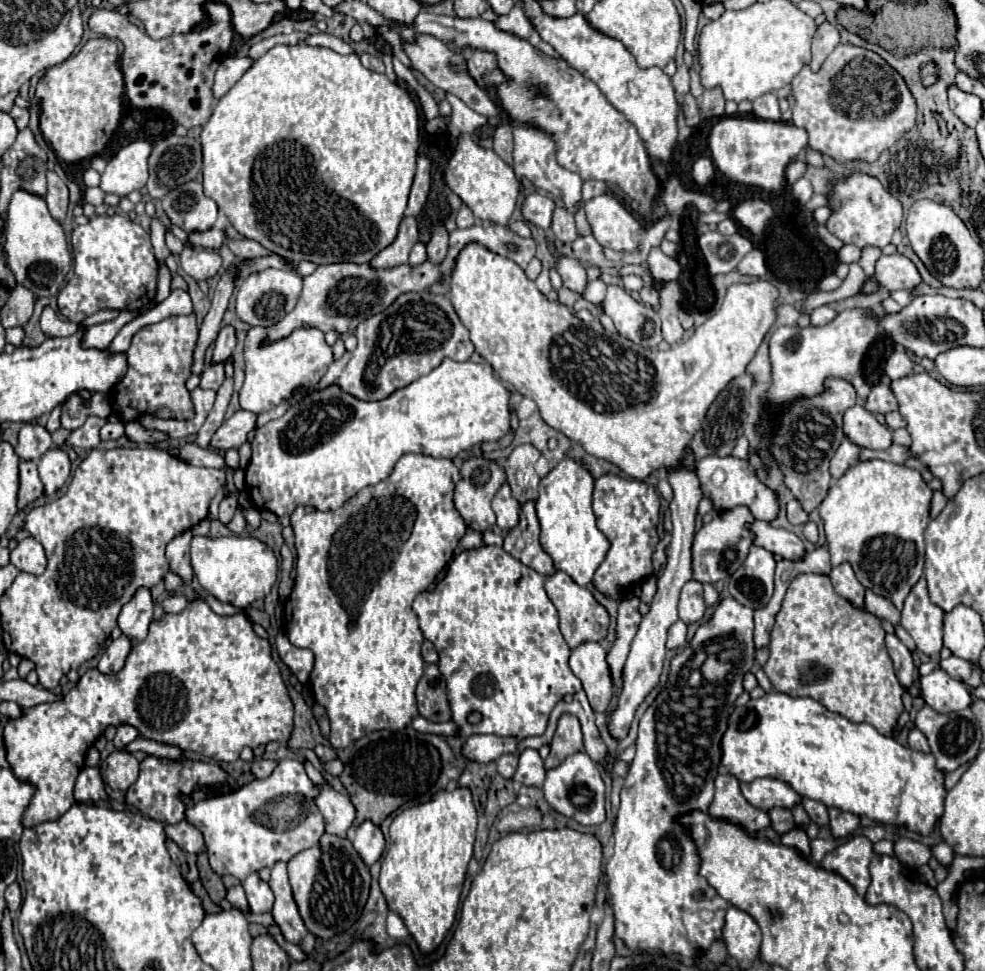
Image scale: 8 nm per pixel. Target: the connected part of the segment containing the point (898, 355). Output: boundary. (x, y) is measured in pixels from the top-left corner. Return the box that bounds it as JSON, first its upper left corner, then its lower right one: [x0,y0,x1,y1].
[884,349,912,381]

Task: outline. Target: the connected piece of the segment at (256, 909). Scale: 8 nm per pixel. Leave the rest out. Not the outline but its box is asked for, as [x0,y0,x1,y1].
[242,873,274,913]

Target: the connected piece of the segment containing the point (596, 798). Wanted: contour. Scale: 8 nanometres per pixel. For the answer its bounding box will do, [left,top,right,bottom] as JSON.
[542,753,606,825]

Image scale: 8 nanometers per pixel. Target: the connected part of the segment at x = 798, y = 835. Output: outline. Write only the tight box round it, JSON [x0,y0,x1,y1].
[782,827,810,859]

